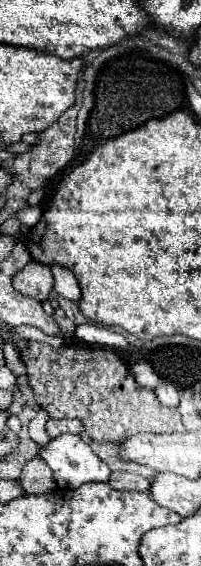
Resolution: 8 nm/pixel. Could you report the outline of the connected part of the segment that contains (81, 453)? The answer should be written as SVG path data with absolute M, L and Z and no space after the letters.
M64 433L50 439L38 449L38 457L50 465L60 487L76 489L88 481L106 483L110 477L108 465L102 463L90 445L74 433Z

